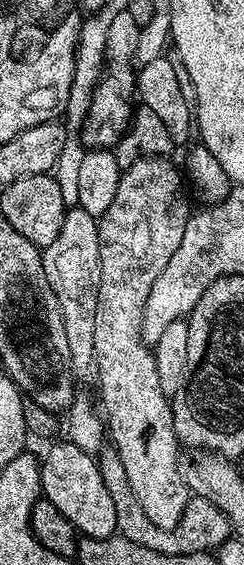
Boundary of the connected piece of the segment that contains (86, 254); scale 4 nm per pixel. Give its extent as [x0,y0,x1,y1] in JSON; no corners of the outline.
[42,206,101,373]

